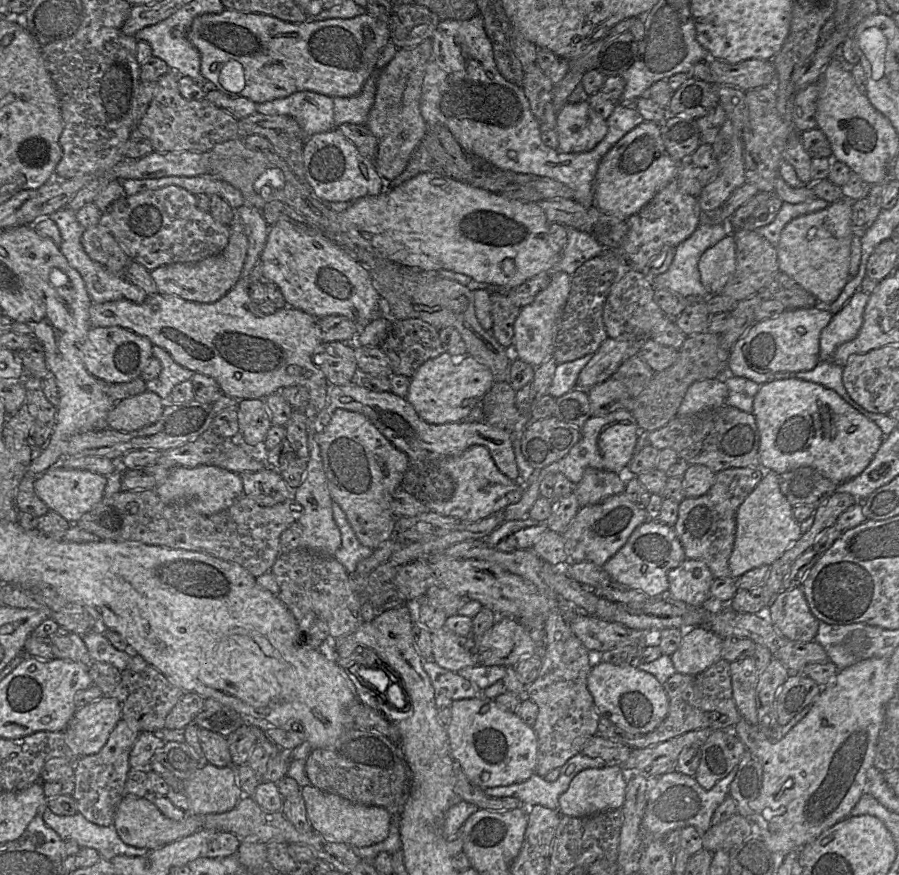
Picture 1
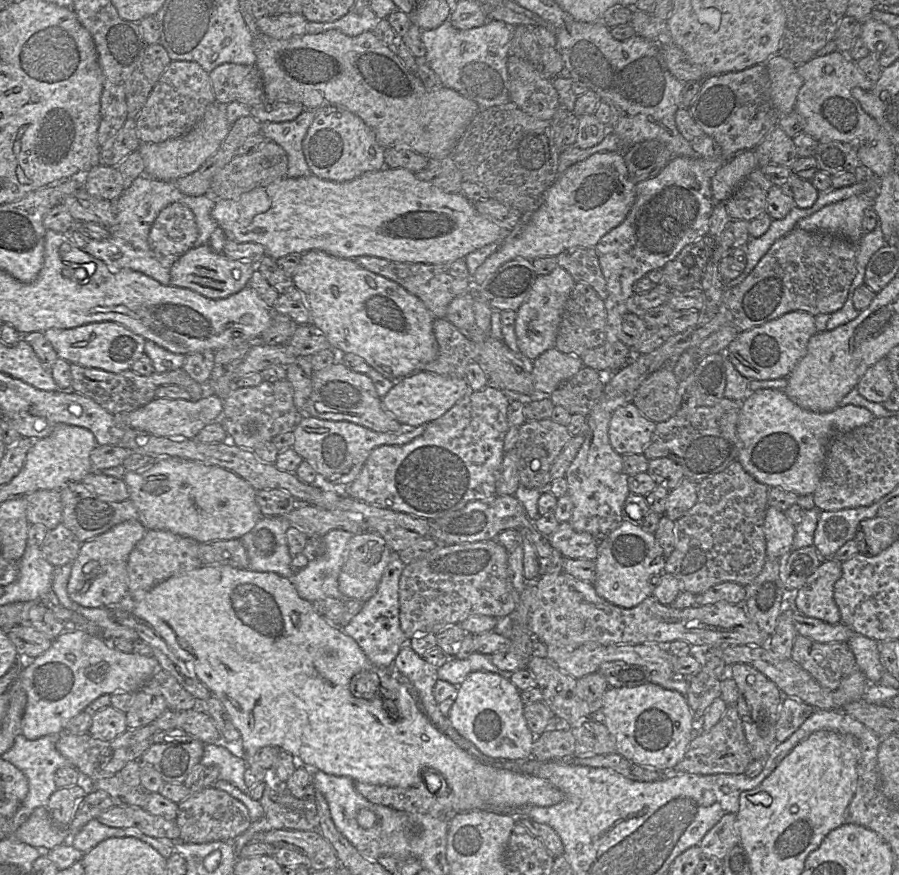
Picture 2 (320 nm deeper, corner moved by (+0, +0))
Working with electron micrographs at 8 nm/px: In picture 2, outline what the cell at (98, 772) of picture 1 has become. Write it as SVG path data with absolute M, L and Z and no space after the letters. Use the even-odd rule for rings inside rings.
M137 691L133 703L126 715L128 729L137 729L152 723L167 709L165 698L161 694Z

